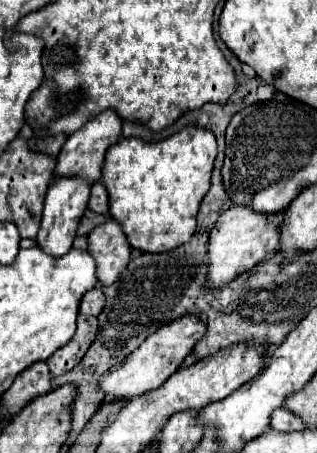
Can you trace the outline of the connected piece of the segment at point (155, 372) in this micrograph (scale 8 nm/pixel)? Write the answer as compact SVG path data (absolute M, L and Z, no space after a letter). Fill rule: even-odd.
M184 315L174 319L172 323L160 327L156 333L152 333L136 351L132 351L120 365L112 367L112 371L108 371L102 377L102 391L106 395L106 401L114 401L114 399L132 399L138 395L144 395L156 387L160 387L178 367L180 363L192 353L194 345L204 337L204 323L200 321L200 317L196 315Z

